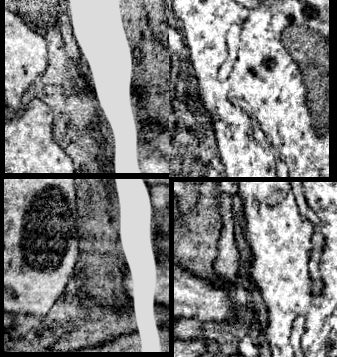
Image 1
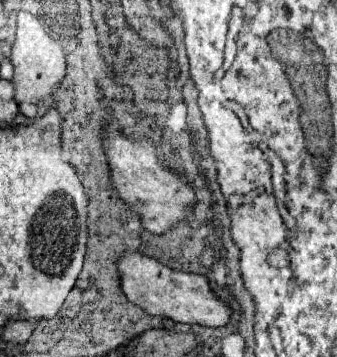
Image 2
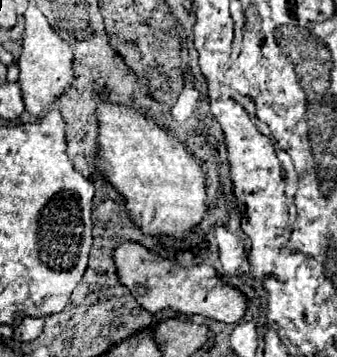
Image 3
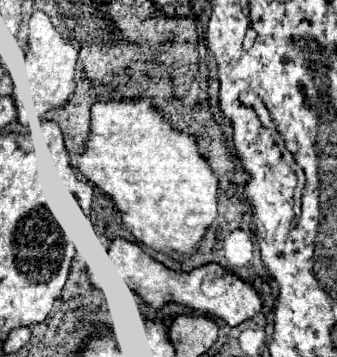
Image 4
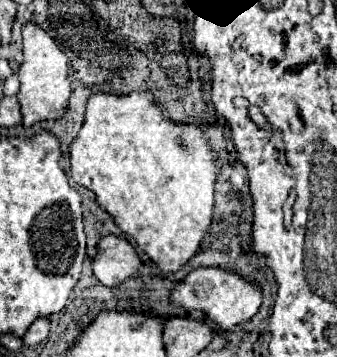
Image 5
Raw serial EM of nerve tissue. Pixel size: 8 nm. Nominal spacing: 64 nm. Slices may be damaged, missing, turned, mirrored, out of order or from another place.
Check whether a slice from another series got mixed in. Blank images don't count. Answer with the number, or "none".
none

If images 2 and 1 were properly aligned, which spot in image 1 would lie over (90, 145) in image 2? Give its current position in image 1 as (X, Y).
(85, 141)

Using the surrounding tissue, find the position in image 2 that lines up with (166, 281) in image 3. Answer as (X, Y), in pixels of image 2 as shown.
(160, 286)

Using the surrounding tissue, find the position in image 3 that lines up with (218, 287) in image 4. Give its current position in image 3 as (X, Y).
(213, 287)

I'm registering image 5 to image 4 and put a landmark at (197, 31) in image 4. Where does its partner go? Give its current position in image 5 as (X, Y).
(178, 39)

